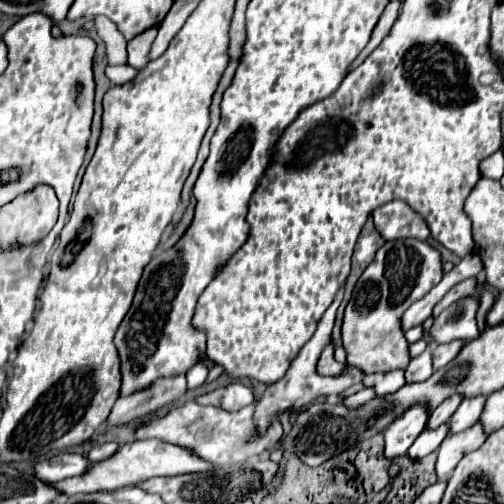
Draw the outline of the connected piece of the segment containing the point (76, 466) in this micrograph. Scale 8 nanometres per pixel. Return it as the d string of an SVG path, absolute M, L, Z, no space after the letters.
M64 452L50 460L38 462L34 466L34 474L42 482L58 482L58 480L64 480L70 476L84 474L88 470L88 466L90 466L90 462L84 456L80 456L76 452Z

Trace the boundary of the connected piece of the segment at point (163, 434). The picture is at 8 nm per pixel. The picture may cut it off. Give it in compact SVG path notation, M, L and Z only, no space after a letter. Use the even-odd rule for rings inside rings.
M188 400L188 402L172 408L164 416L156 416L156 418L142 422L138 426L138 430L134 432L134 436L136 436L136 440L156 438L156 440L162 440L168 444L188 448L188 450L192 450L192 454L196 454L198 458L204 458L212 466L244 464L246 460L250 460L254 456L260 456L264 452L268 454L282 438L282 426L278 420L272 422L266 436L258 438L254 422L252 422L252 412L254 412L254 404L250 404L238 412L226 412L216 406L200 406L194 400Z

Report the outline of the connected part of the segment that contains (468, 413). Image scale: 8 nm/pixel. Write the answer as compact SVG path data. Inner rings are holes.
M486 396L464 398L448 422L450 432L456 434L456 432L462 432L462 430L468 430L470 426L474 426L480 420L480 414L484 410L484 402L486 402Z

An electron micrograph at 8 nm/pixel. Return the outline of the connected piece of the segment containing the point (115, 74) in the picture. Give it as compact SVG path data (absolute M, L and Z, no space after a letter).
M122 64L122 66L106 66L104 74L112 84L126 84L138 74L138 70L128 64Z

